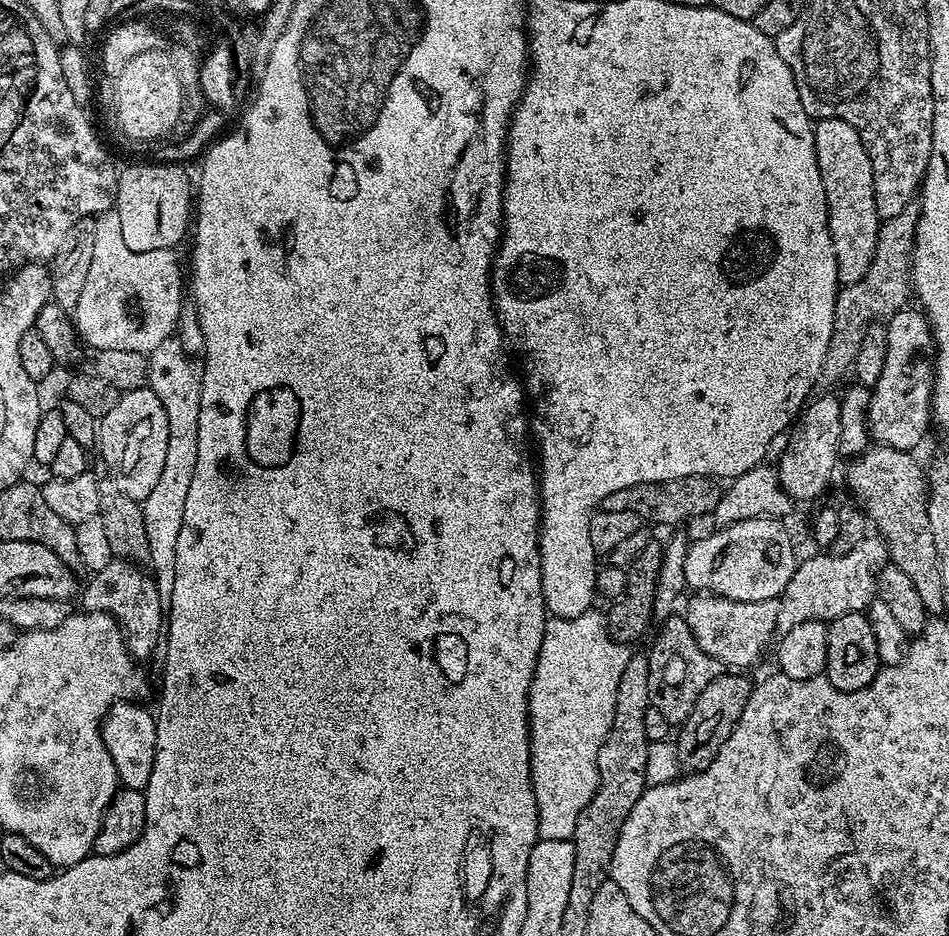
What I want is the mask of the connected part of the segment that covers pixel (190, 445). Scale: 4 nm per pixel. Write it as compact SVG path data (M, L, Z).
M169 338L160 343L154 351L146 356L146 384L154 394L158 394L158 402L162 402L162 410L166 410L168 423L168 441L166 442L166 462L162 465L162 474L154 490L142 502L144 521L146 522L146 542L148 543L147 563L152 564L150 575L158 586L158 602L162 602L164 613L170 611L174 598L174 553L178 550L178 534L182 531L182 518L186 511L186 493L190 490L190 482L194 478L194 466L198 466L198 410L200 409L200 372L192 365L193 357L184 351L179 339Z

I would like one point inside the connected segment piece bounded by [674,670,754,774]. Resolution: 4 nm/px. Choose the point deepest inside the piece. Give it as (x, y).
(716, 713)

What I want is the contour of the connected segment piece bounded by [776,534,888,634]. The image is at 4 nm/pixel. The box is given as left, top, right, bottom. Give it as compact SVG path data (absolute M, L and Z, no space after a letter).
M870 534L850 554L833 556L816 554L809 560L801 559L797 563L790 582L784 587L784 593L778 598L777 633L794 630L802 622L837 620L847 612L864 612L876 596L876 576L888 560L888 548L879 535Z

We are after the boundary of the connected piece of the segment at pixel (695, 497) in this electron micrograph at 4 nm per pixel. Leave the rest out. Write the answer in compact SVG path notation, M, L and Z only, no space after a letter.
M687 476L686 478L670 478L662 482L646 482L638 486L626 486L626 490L614 490L614 494L606 494L602 498L599 511L630 510L642 522L652 524L680 524L691 516L704 516L715 513L721 485L710 476Z

